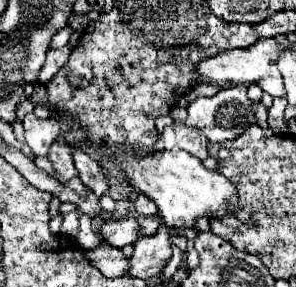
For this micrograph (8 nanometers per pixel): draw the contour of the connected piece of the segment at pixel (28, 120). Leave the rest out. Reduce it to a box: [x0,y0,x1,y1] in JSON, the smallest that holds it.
[23,113,61,157]

